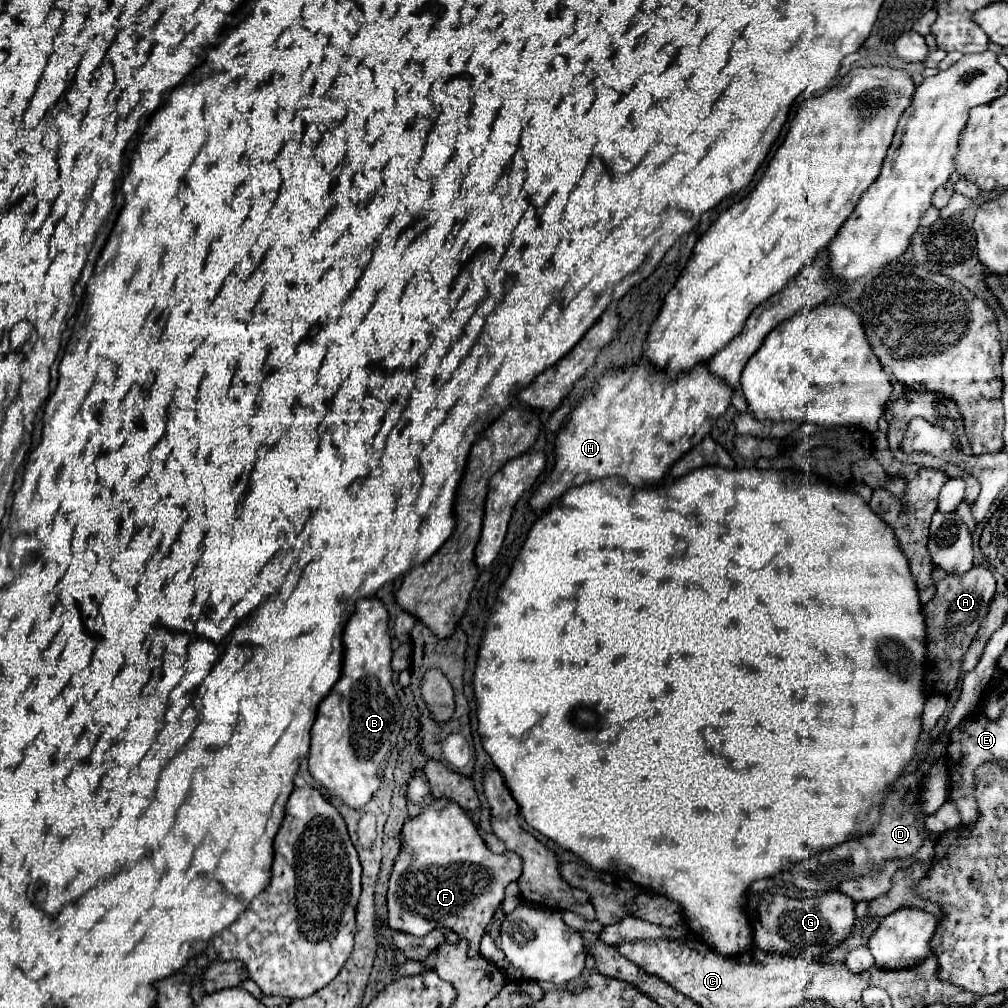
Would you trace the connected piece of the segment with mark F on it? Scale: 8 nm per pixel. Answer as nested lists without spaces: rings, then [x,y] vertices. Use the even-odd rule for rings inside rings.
[[[432,800],[418,816],[404,822],[400,836],[400,852],[386,894],[388,926],[412,936],[444,926],[468,942],[468,958],[478,956],[486,926],[504,900],[504,888],[520,878],[520,856],[492,854],[466,812],[450,800]]]

